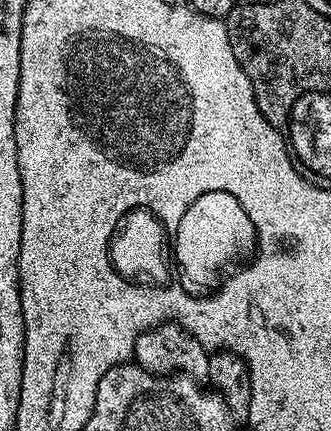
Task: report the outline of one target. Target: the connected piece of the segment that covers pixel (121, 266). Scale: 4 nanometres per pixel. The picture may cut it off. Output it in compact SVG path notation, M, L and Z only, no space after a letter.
M145 205L123 209L116 230L109 238L109 260L118 279L131 281L149 291L180 294L191 299L203 299L207 292L202 288L186 288L182 280L182 264L178 264L178 232L182 227L169 227L162 216Z

